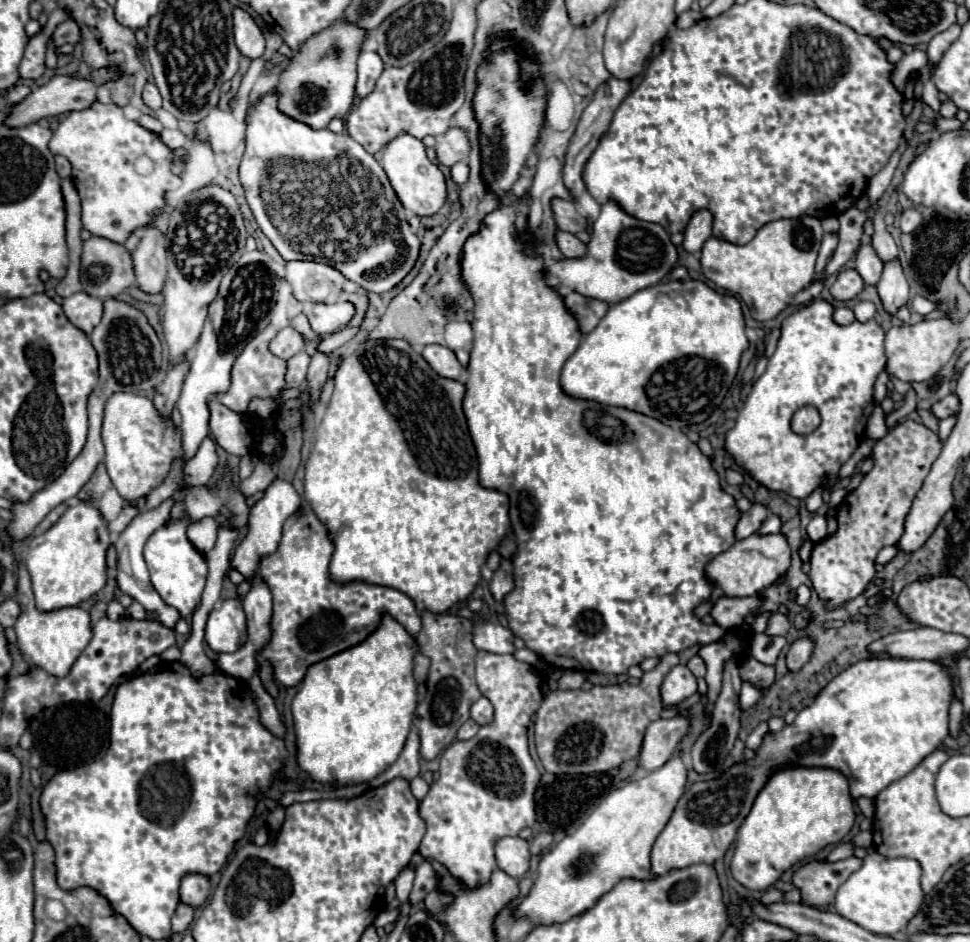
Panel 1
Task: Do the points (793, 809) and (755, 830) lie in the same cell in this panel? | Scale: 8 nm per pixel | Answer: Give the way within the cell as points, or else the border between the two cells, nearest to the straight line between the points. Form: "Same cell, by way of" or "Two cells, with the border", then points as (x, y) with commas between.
Same cell, by way of (777, 830)

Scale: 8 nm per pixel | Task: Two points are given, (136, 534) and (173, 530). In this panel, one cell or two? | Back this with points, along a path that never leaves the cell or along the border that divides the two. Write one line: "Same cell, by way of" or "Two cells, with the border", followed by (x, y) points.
Two cells, with the border (170, 517), (164, 526), (161, 526), (161, 528), (151, 534), (144, 547), (144, 559), (149, 569), (151, 582), (155, 587)

